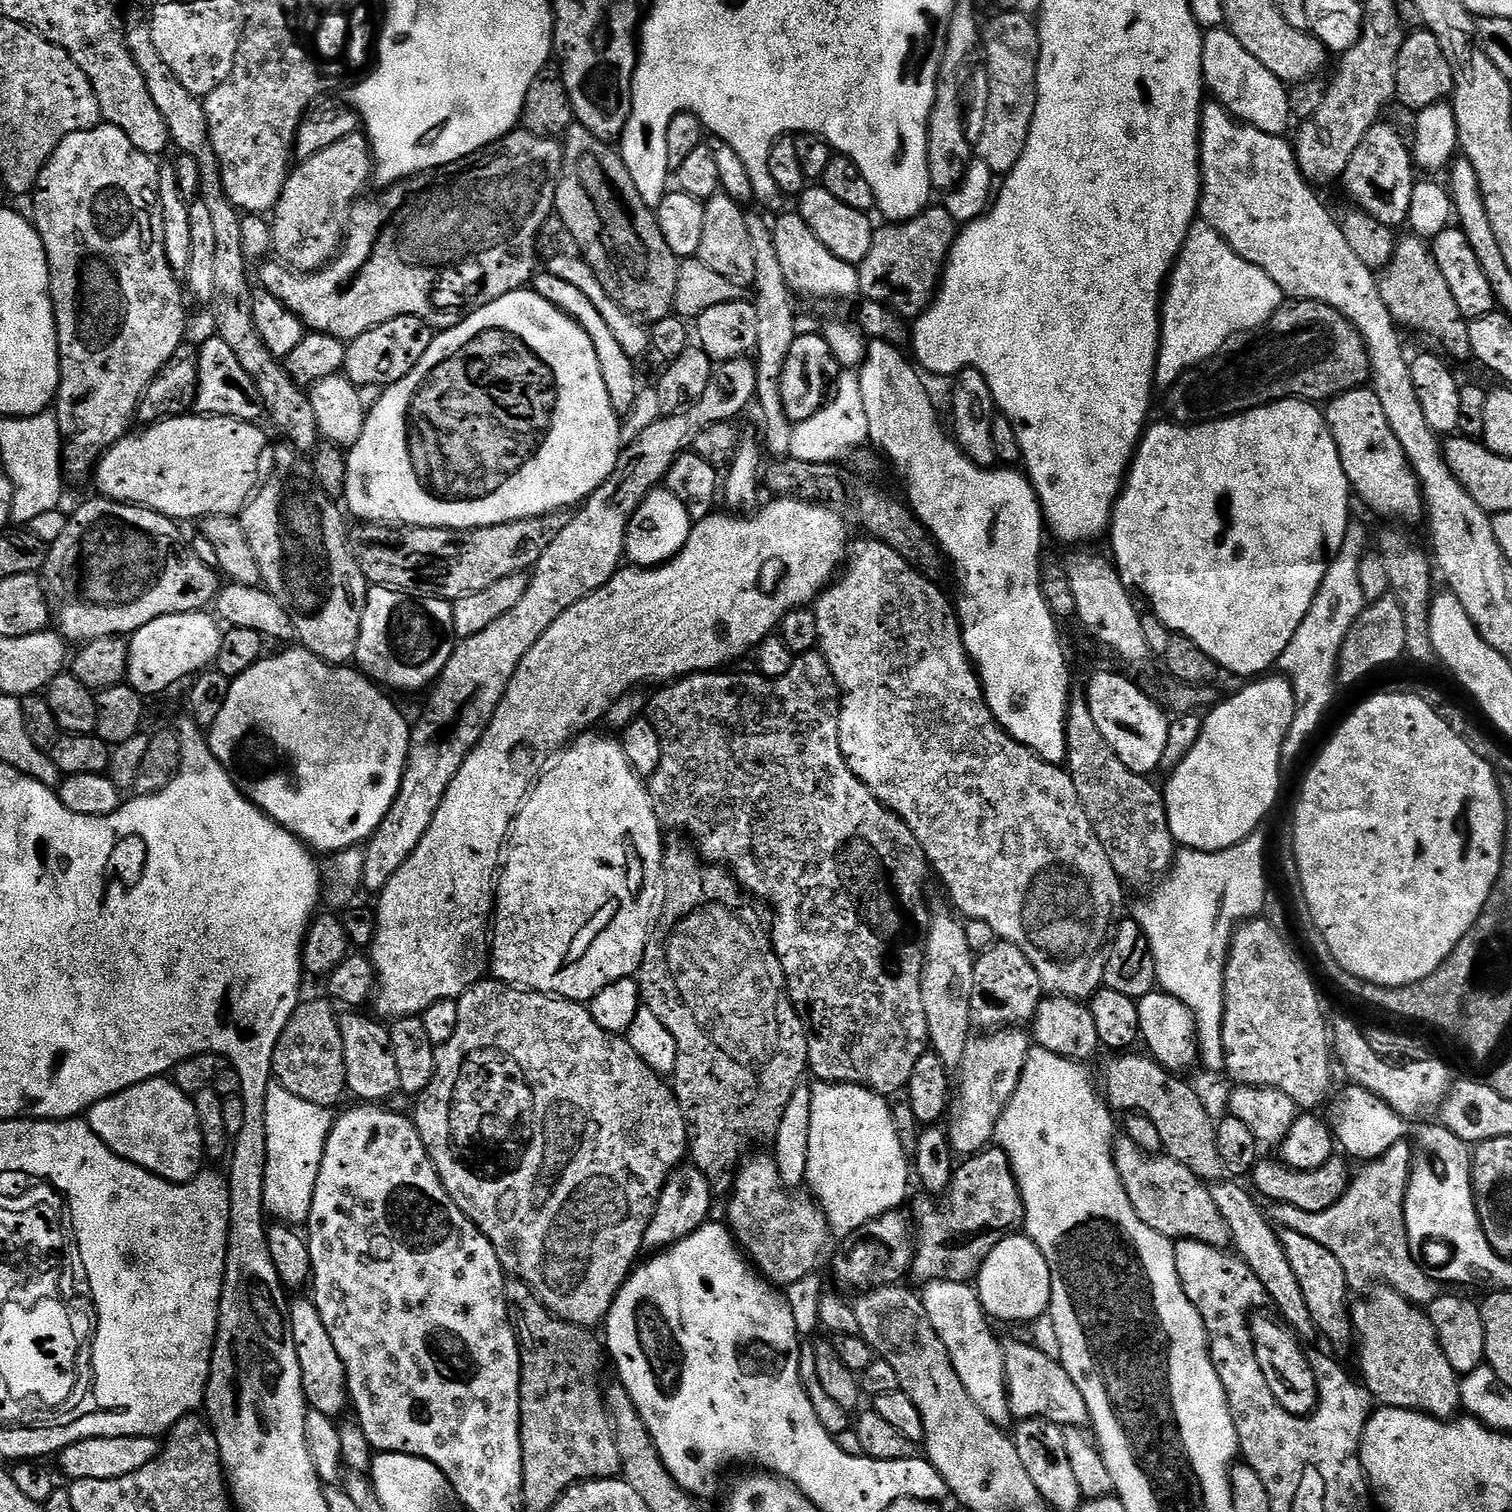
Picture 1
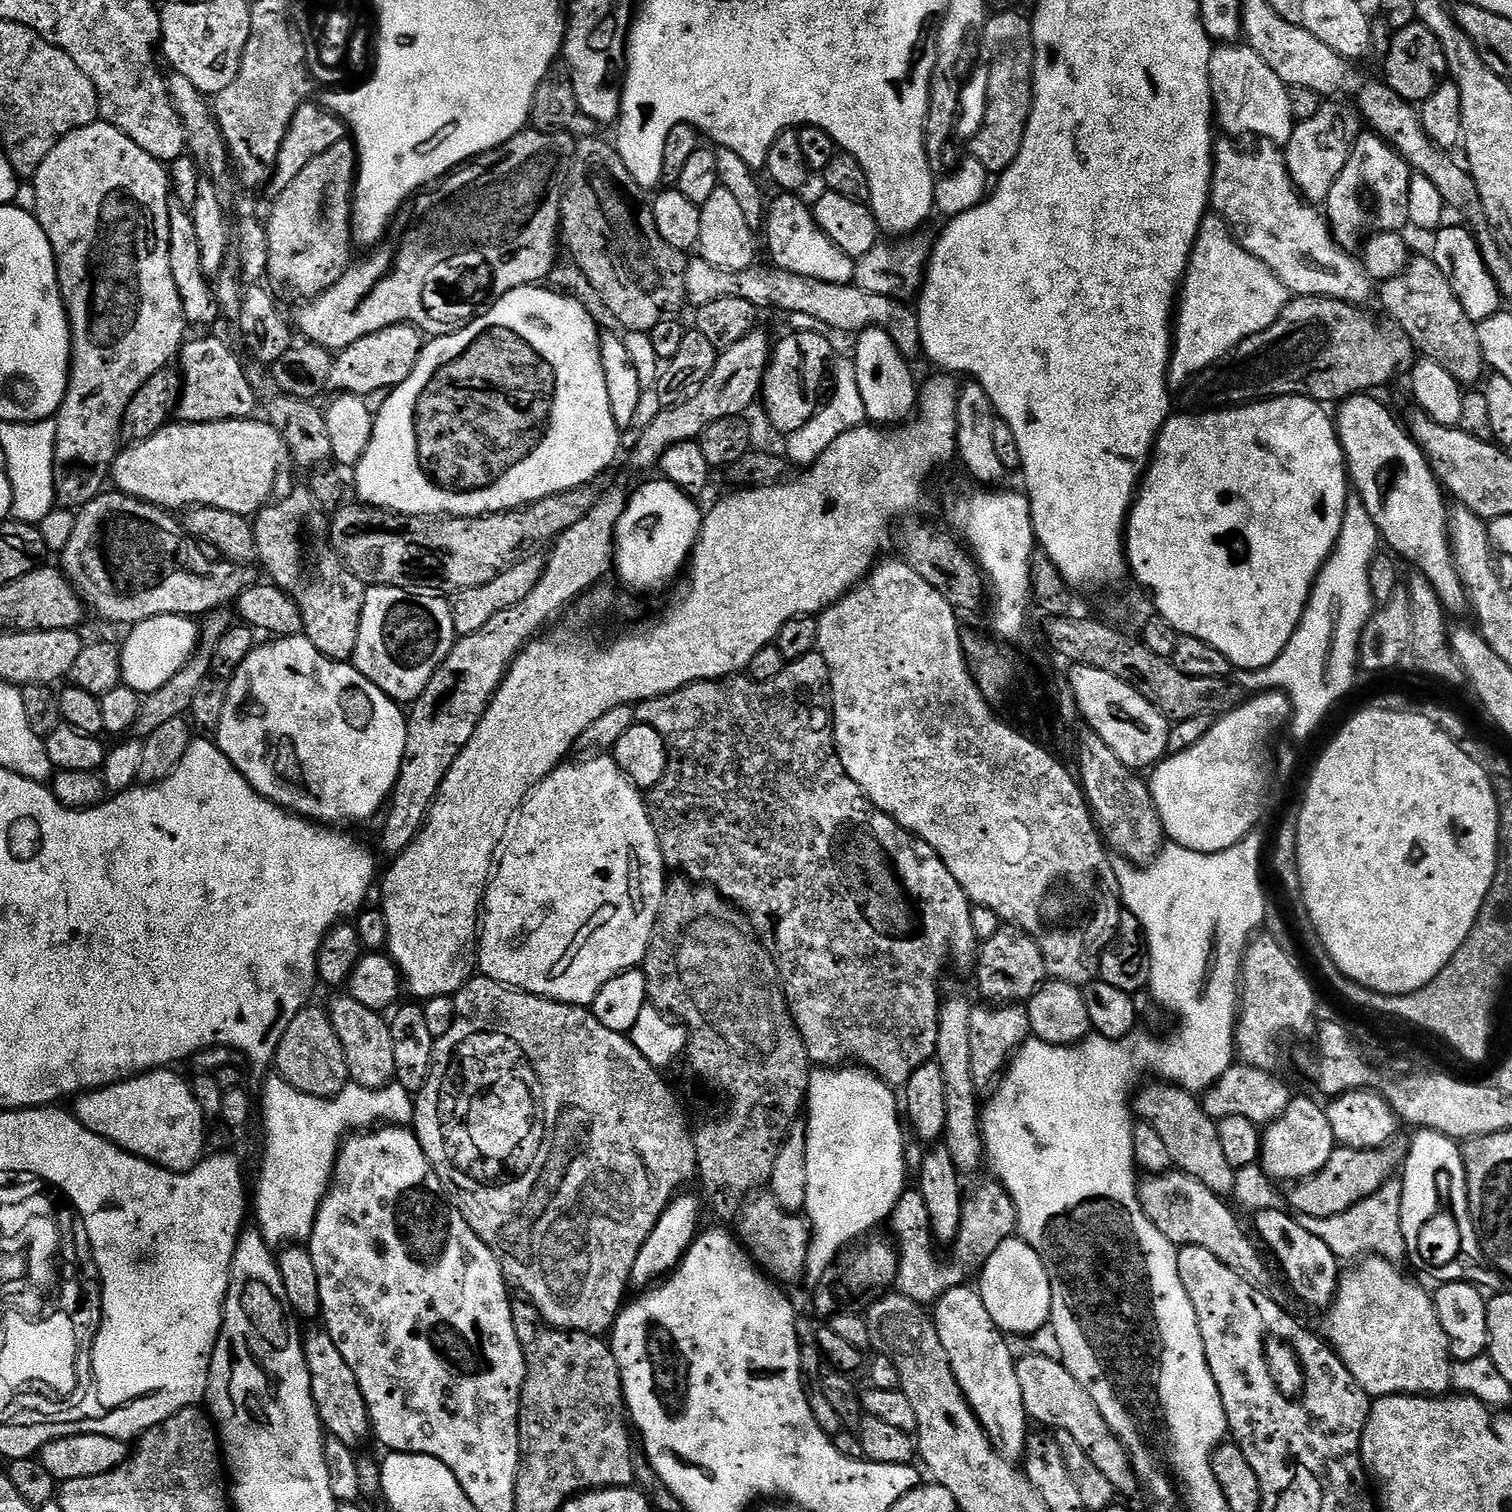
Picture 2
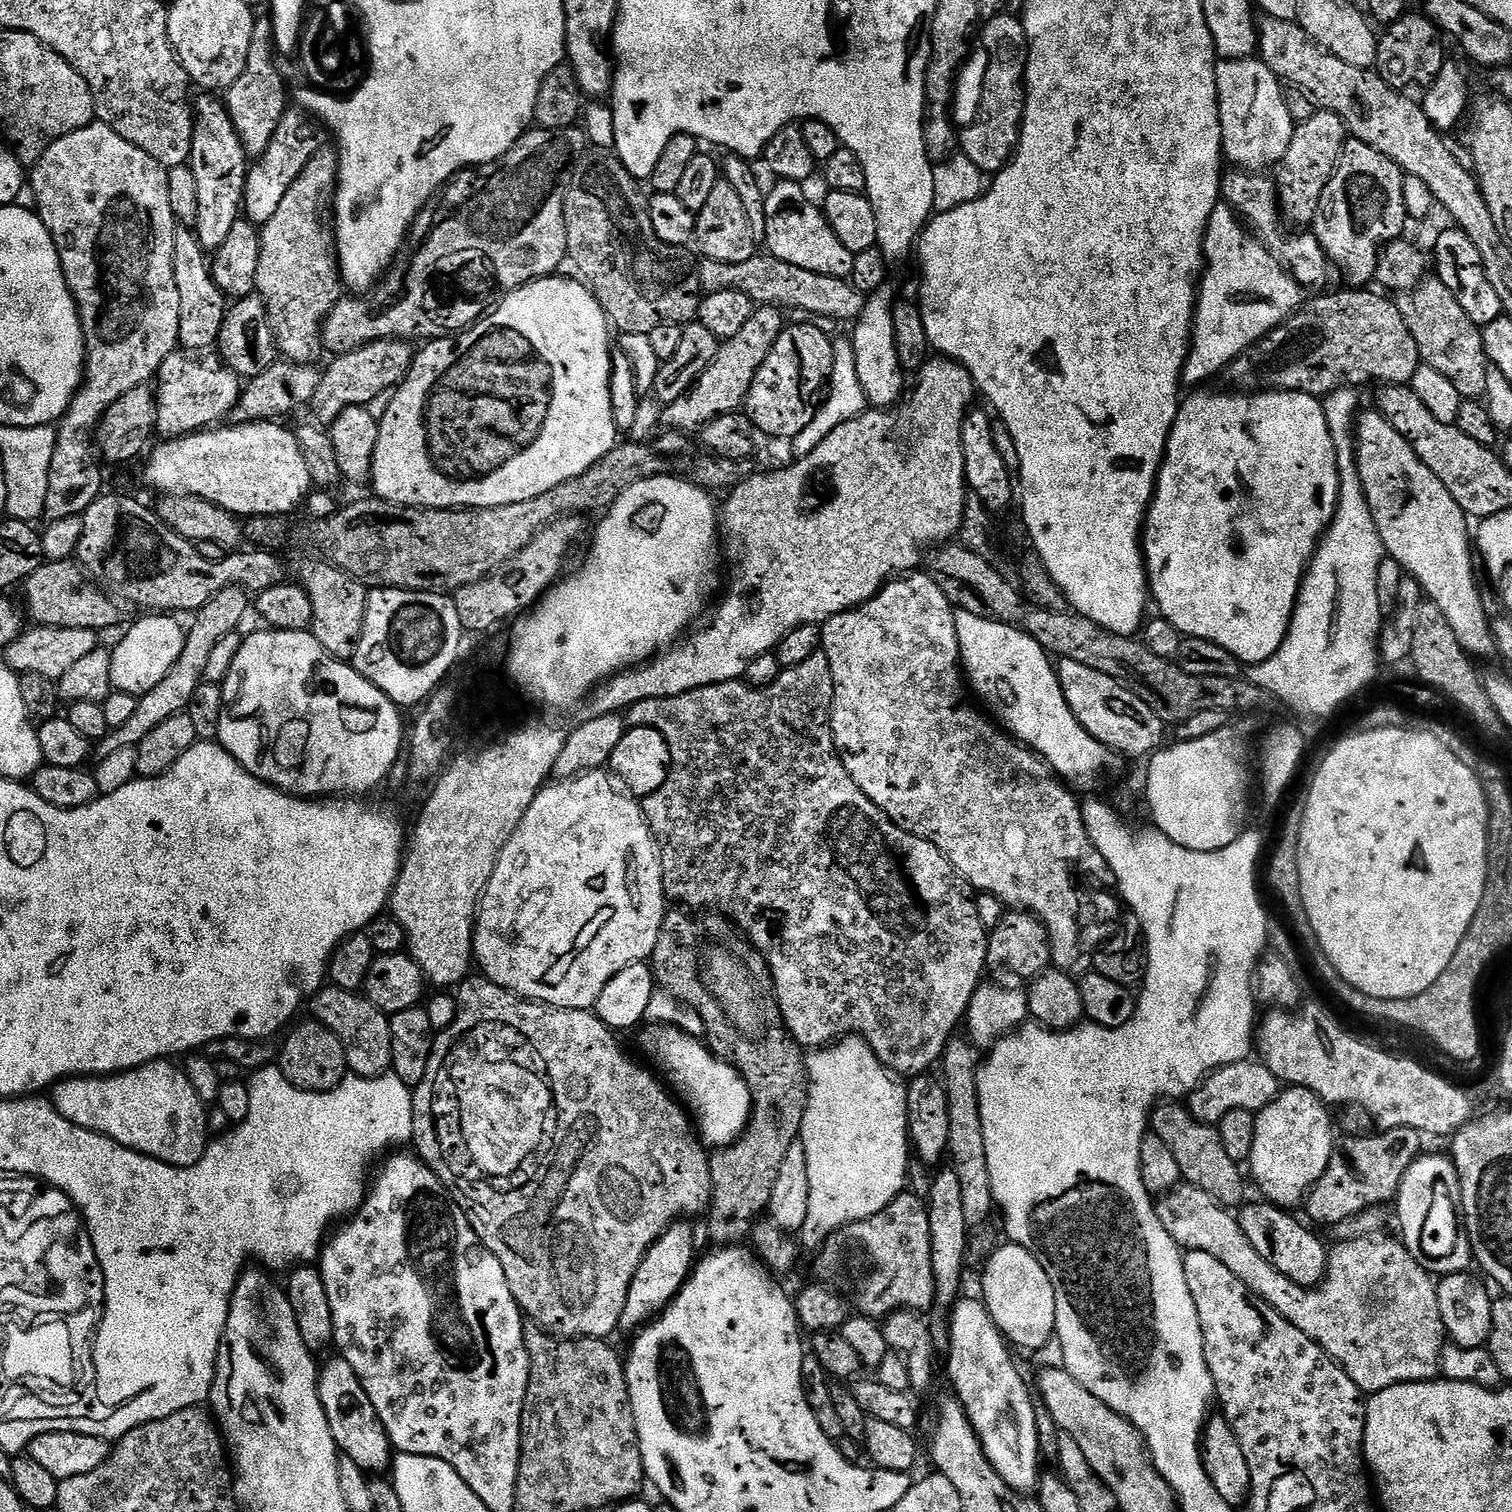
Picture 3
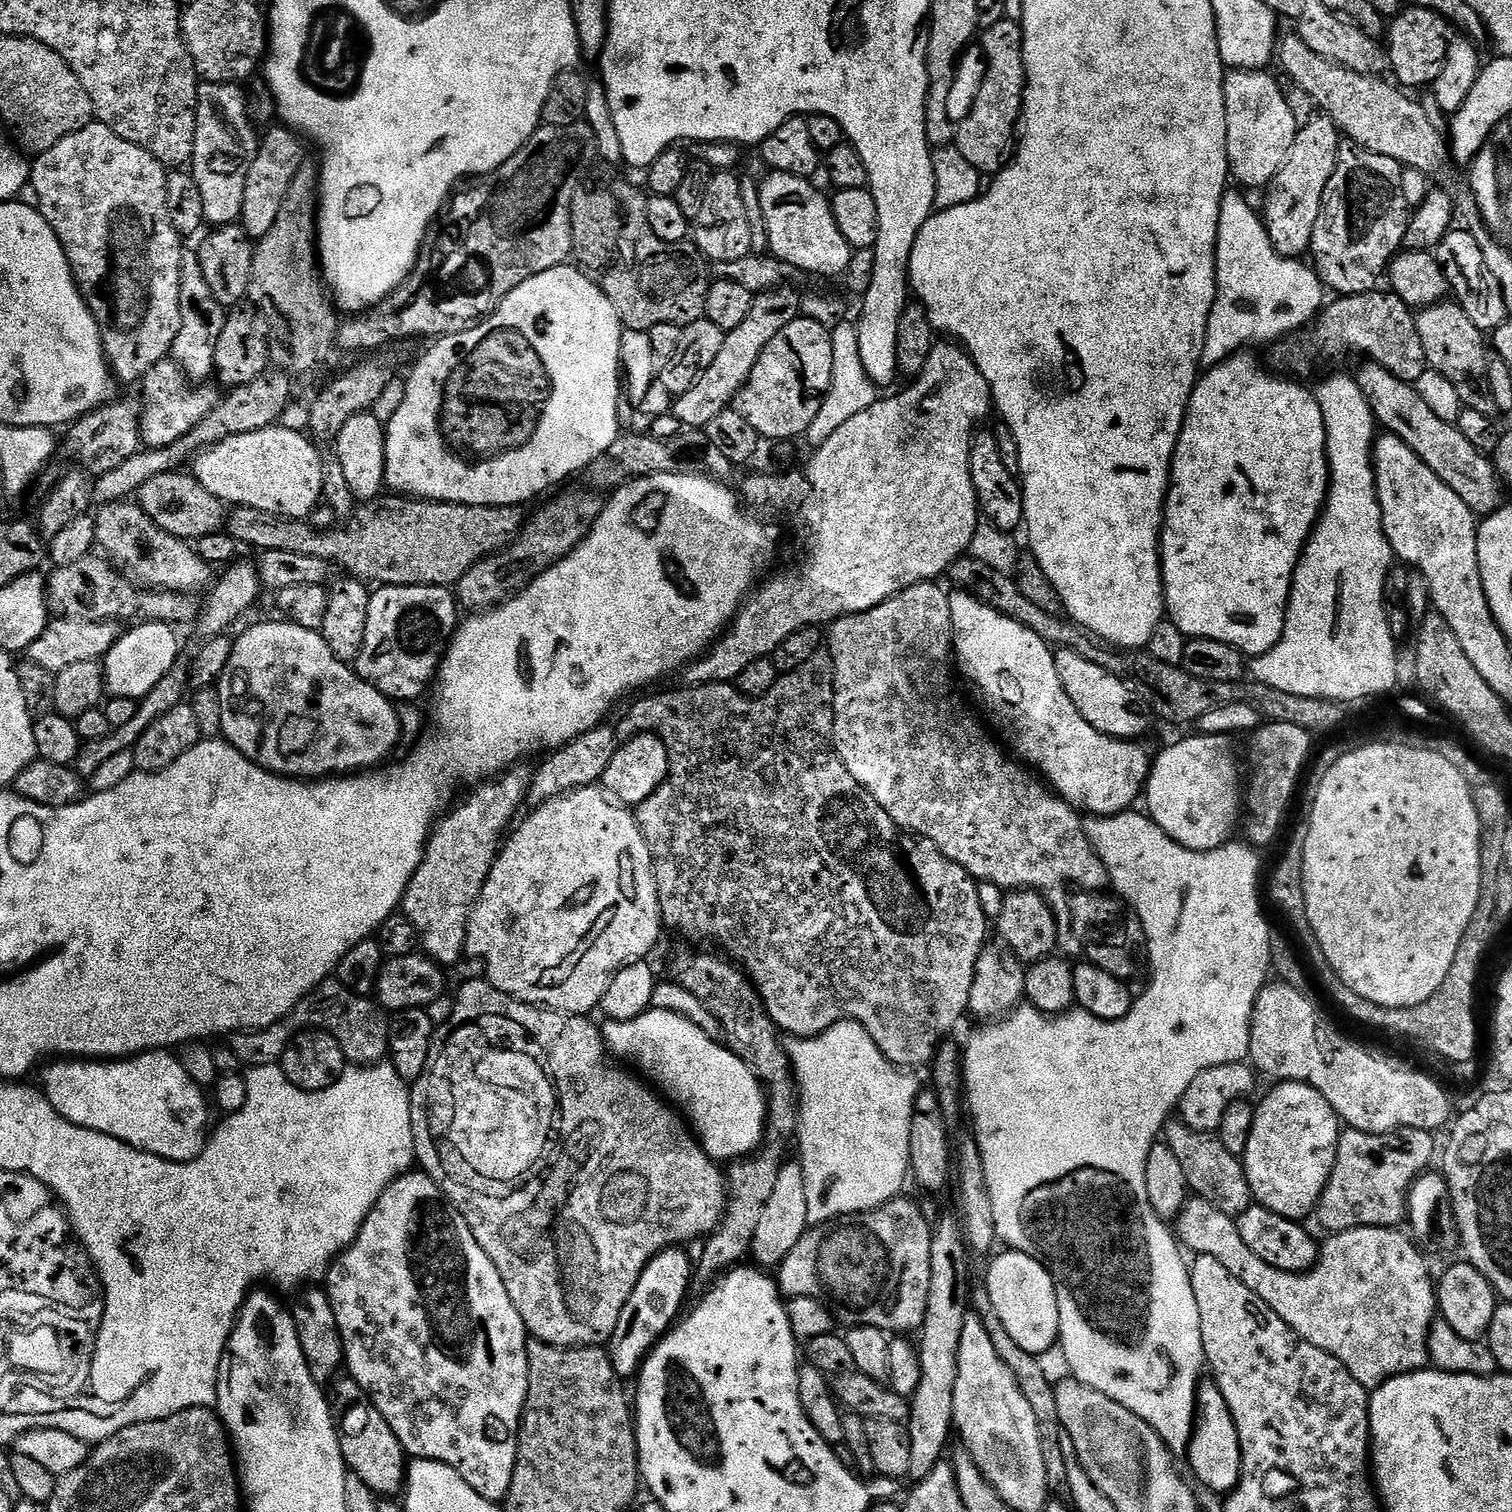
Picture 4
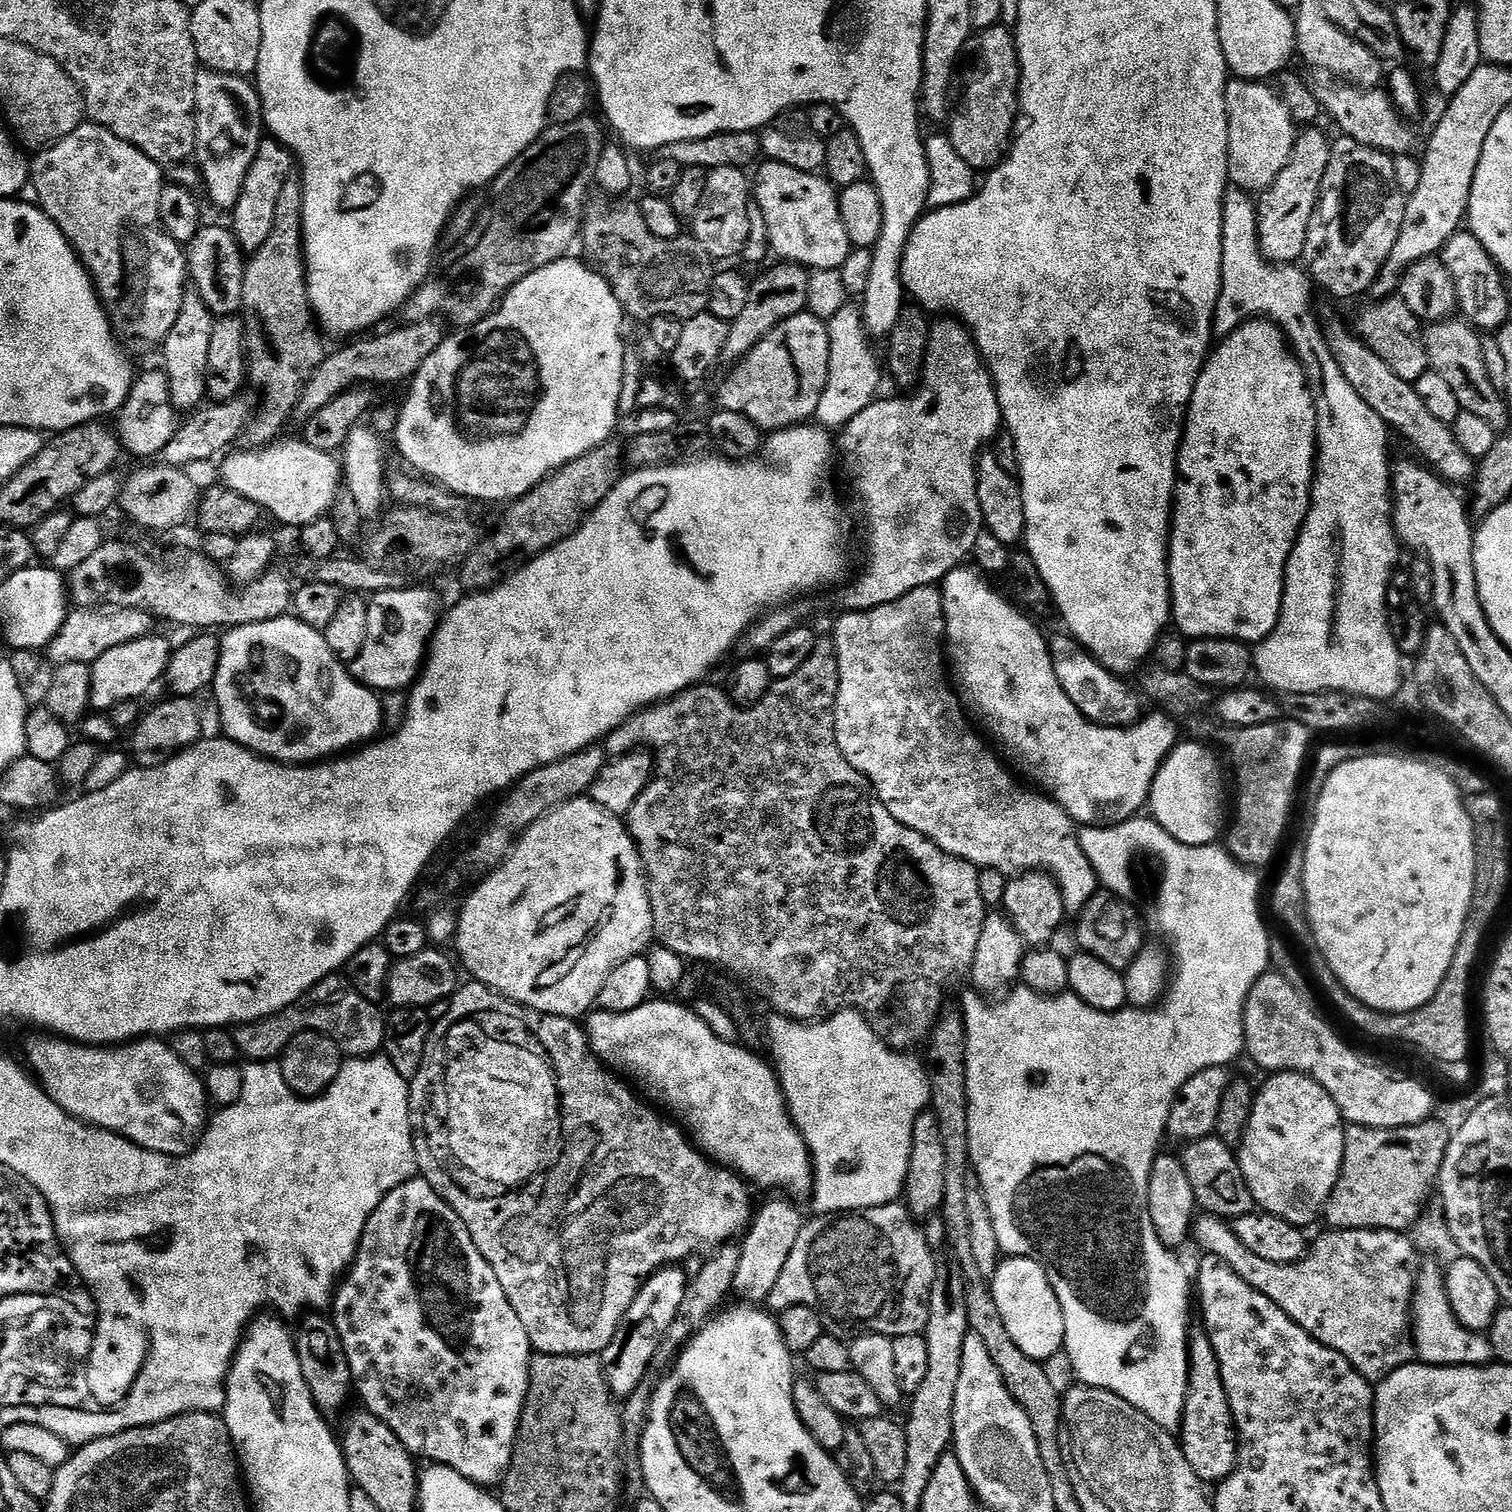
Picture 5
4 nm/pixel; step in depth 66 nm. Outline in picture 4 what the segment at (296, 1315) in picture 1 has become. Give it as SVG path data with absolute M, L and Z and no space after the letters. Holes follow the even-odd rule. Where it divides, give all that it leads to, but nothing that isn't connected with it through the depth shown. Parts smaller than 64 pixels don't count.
M340 1378L331 1388L332 1414L338 1418L338 1442L351 1475L362 1478L362 1482L366 1482L366 1486L370 1486L370 1490L374 1490L377 1497L399 1497L406 1487L406 1473L410 1460L402 1442L398 1442L394 1430L390 1430L390 1422L382 1418L380 1411L372 1405L368 1393L362 1390L362 1386L358 1386L356 1380Z

